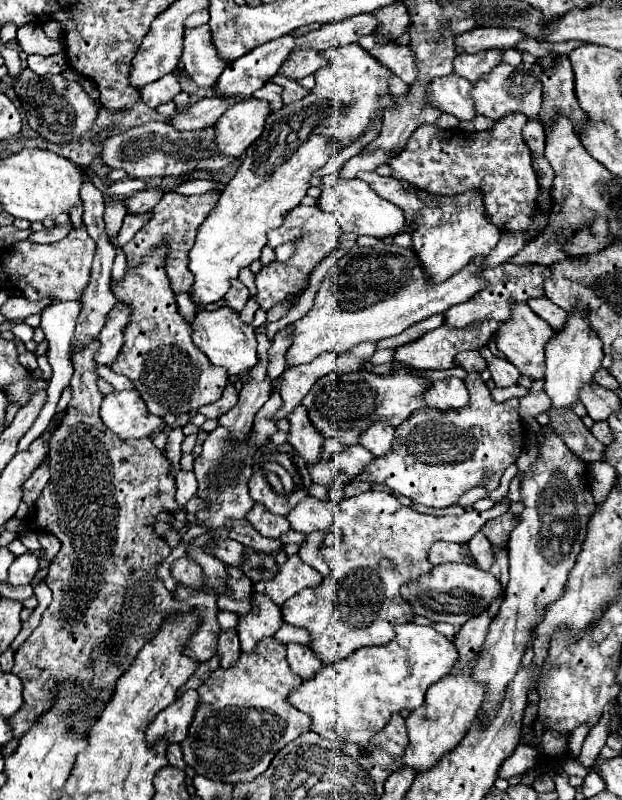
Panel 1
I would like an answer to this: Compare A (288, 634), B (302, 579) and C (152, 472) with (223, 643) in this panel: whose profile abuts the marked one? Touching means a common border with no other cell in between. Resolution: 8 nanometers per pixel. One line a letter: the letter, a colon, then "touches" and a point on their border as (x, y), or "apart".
A: apart
B: apart
C: touches (216, 641)

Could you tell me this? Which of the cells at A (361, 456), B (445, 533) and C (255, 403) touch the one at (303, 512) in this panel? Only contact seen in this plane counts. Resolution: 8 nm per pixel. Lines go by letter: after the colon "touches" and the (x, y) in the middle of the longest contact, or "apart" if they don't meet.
A: apart
B: touches (333, 514)
C: apart

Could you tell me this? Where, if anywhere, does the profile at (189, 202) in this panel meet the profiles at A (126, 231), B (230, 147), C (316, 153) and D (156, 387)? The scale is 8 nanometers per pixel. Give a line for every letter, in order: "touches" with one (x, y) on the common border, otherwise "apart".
A: touches (138, 230)
B: apart
C: touches (194, 242)
D: touches (164, 264)

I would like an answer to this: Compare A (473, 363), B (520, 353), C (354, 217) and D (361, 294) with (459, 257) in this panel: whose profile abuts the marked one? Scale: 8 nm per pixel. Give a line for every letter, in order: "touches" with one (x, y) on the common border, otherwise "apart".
A: apart
B: apart
C: touches (383, 197)
D: touches (442, 280)

